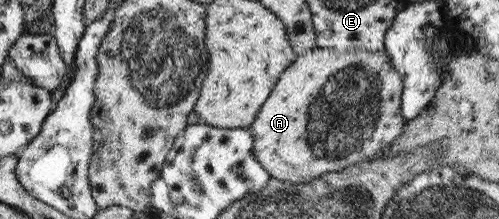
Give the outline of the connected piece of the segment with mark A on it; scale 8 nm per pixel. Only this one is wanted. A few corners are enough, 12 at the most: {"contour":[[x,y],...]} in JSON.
{"contour":[[297,55],[249,126],[271,178],[304,184],[401,135],[385,61],[315,75]]}

